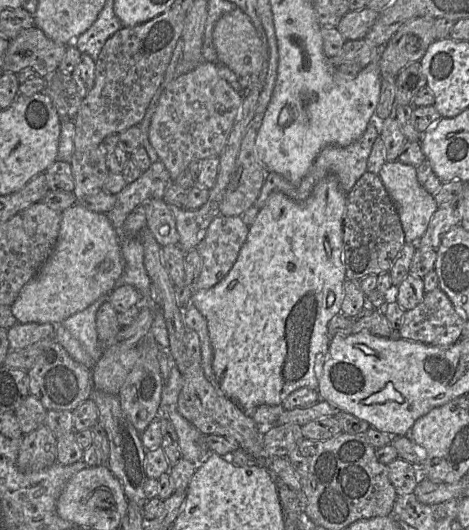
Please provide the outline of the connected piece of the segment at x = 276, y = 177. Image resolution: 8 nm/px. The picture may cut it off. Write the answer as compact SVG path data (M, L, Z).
M373 119L373 121L368 124L364 134L352 144L346 147L340 147L337 145L325 147L316 157L309 169L309 172L302 179L299 185L291 184L278 173L268 172L255 205L261 209L264 206L269 194L273 191L282 192L294 200L304 200L310 195L316 183L328 174L334 174L339 181L341 189L346 194L349 193L357 180L367 171L368 157L372 146L379 135L379 122Z

